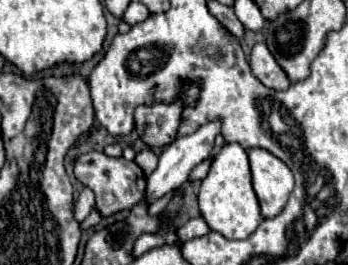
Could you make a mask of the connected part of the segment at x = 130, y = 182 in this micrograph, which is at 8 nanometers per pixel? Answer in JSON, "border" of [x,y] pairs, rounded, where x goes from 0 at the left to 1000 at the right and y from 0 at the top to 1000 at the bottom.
{"border":[[[264,570],[264,577],[236,585],[218,608],[213,660],[218,660],[224,683],[236,683],[247,706],[259,706],[270,721],[276,789],[287,796],[293,819],[310,819],[310,811],[322,811],[333,796],[351,796],[351,789],[379,789],[391,766],[402,766],[414,751],[420,660],[391,623],[391,608],[362,608],[356,592],[328,600],[328,592],[310,592],[299,577]]]}

